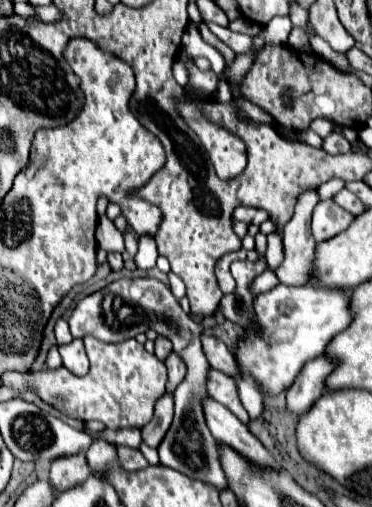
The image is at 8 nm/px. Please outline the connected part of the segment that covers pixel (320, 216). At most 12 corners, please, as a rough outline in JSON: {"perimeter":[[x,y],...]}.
{"perimeter":[[336,202],[314,208],[316,242],[344,232],[354,216]]}

